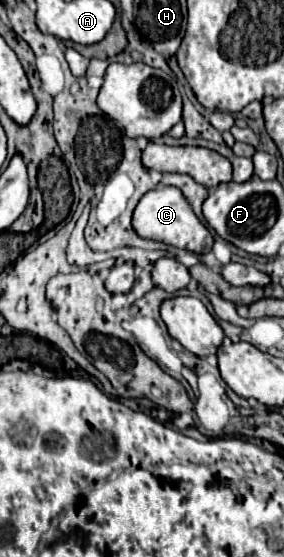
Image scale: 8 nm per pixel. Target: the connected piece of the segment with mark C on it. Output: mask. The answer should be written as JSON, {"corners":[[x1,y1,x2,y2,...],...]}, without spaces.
{"corners":[[157,186,139,200,139,204,133,212,133,230,141,238,165,242,165,244,171,244,175,248,185,248,195,254,207,254,213,246,211,232,199,222,199,218,191,210,189,202,185,202,185,196,175,186]]}

